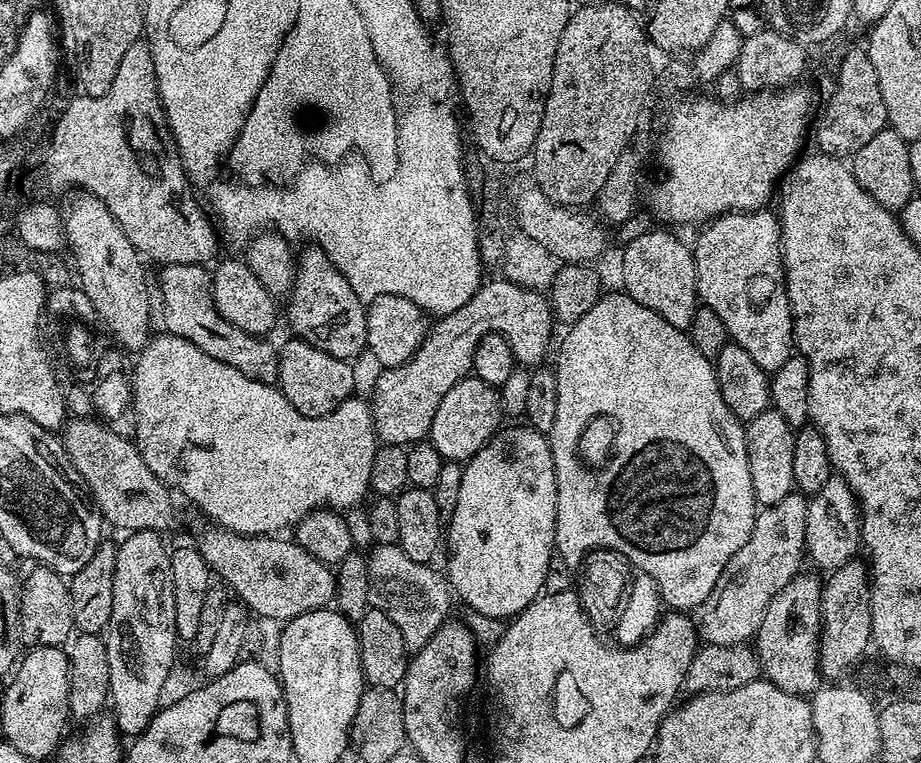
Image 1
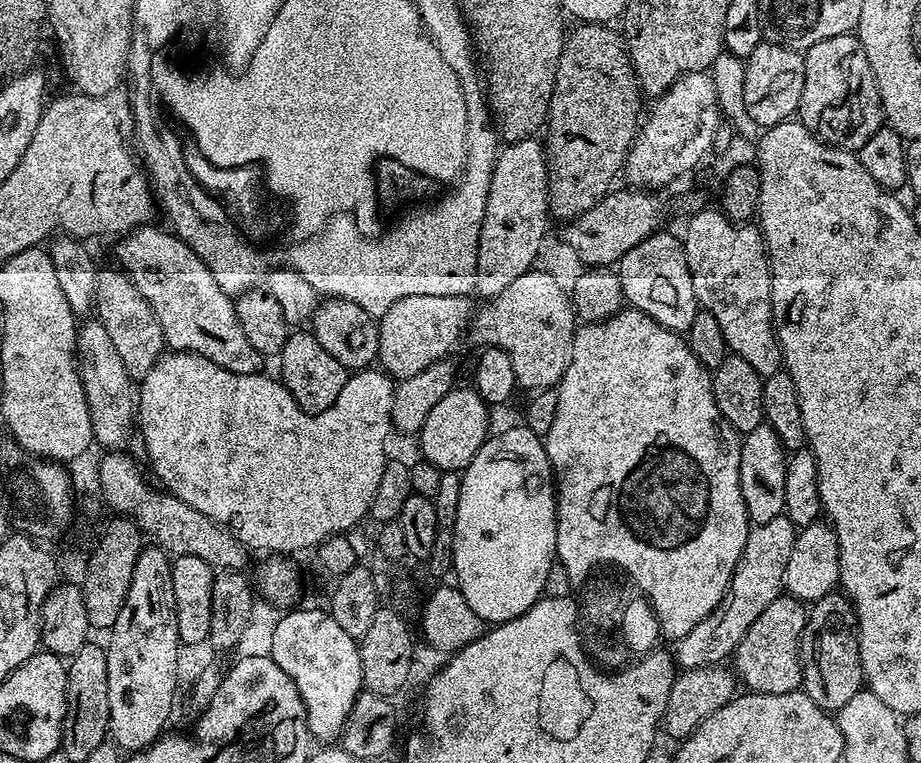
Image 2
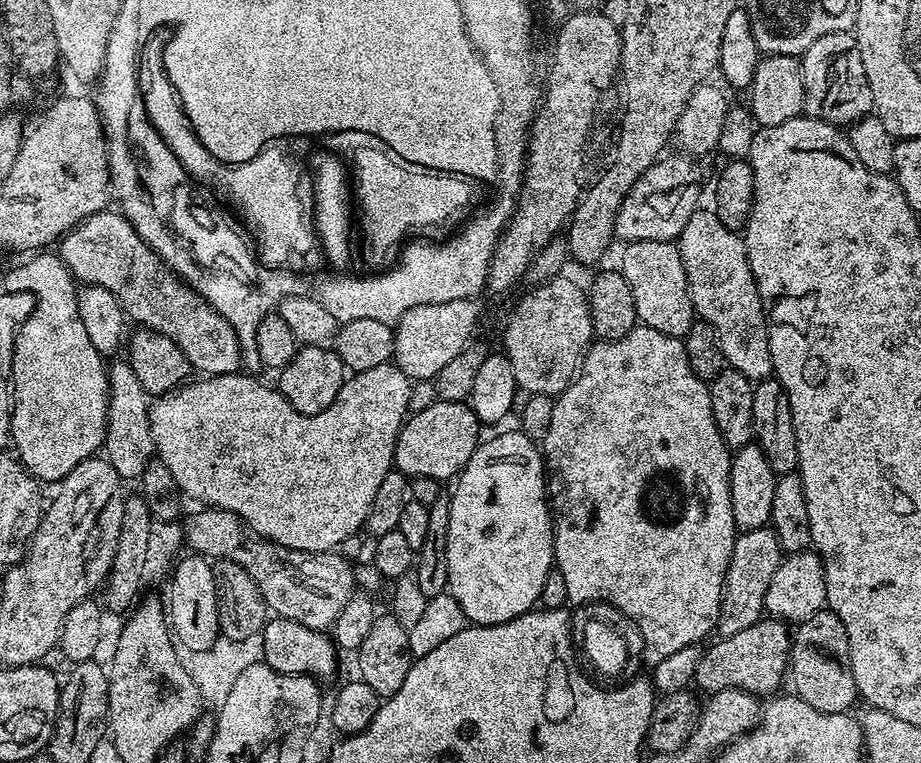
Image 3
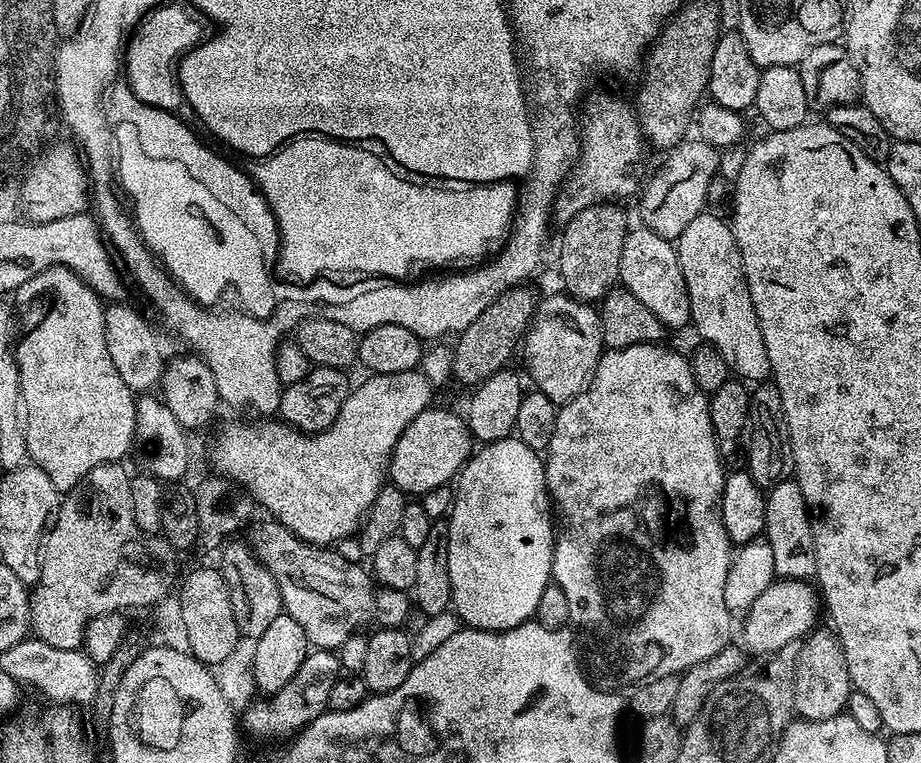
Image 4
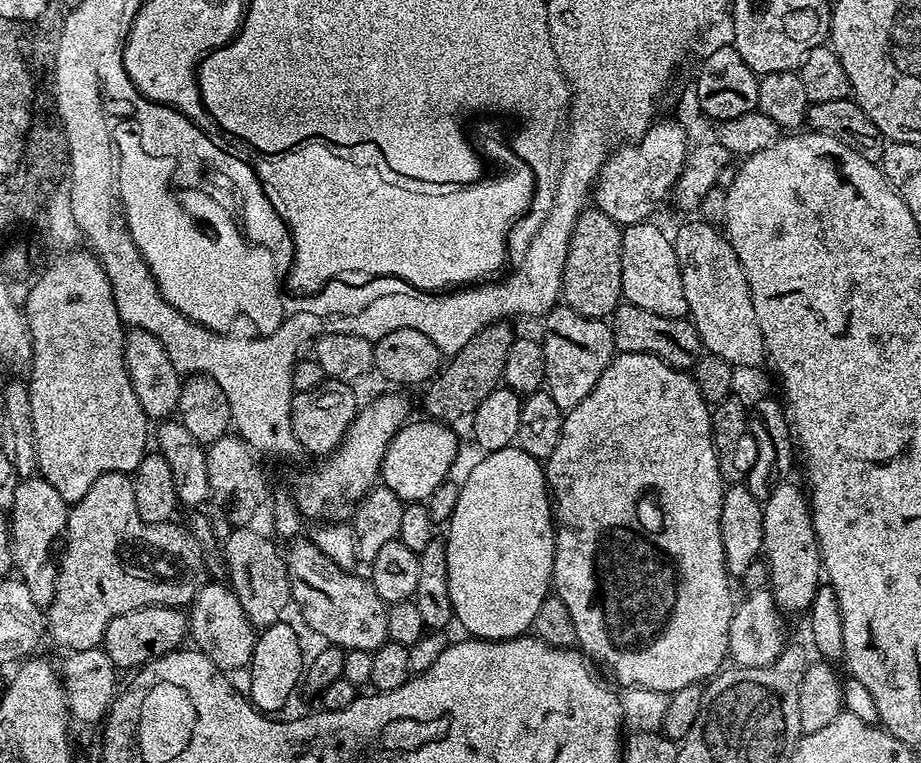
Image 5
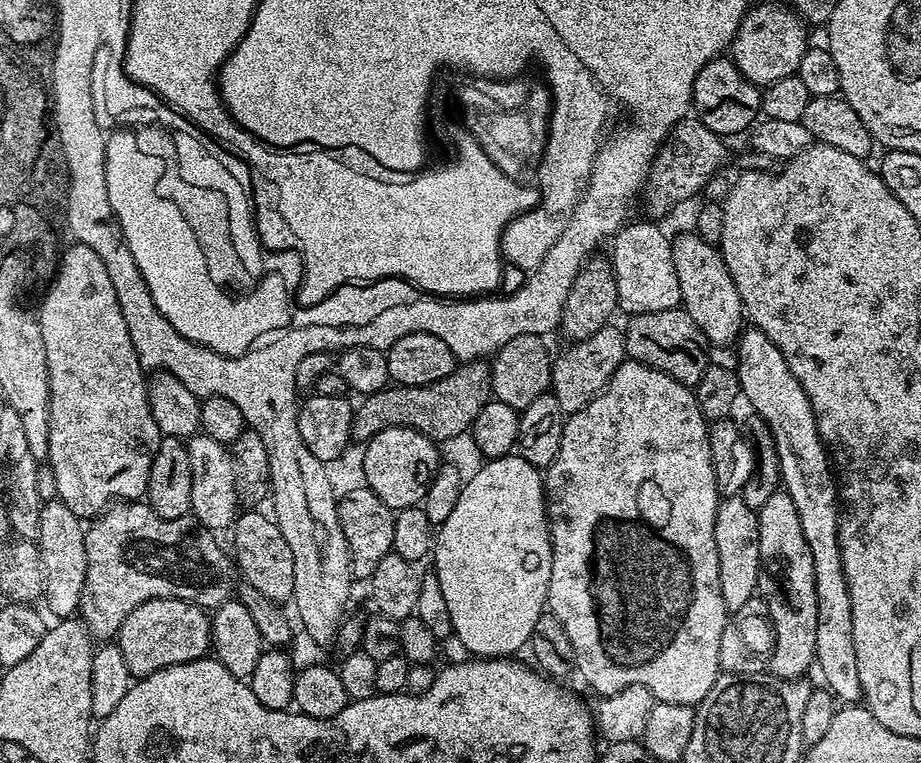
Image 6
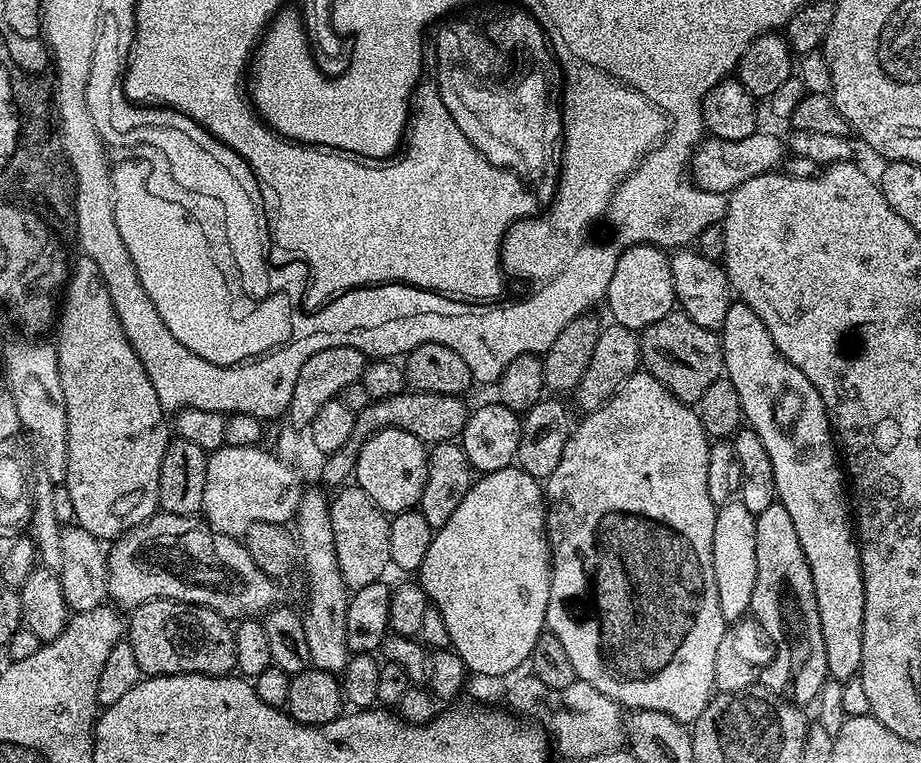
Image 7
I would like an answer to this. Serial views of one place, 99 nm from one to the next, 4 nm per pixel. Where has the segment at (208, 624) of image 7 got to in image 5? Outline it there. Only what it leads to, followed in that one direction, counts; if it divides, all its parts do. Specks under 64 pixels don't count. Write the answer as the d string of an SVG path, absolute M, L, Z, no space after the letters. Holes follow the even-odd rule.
M157 606L130 610L126 614L115 616L110 626L106 626L102 647L105 654L116 663L117 669L139 670L151 660L177 651L183 645L180 643L188 639L187 615L176 606Z

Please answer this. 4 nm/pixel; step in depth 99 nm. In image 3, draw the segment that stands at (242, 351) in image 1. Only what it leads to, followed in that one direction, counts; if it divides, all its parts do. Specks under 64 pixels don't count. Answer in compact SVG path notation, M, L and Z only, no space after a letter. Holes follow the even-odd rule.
M105 210L82 221L59 241L58 255L81 285L102 286L110 290L110 294L114 294L114 298L118 298L118 302L124 307L129 321L137 320L137 325L161 332L166 338L173 340L178 350L186 354L189 364L197 373L204 376L225 376L241 371L240 344L230 322L216 312L193 285L191 288L190 285L183 284L180 281L183 279L168 267L165 257L156 253L139 236L138 230L119 211Z

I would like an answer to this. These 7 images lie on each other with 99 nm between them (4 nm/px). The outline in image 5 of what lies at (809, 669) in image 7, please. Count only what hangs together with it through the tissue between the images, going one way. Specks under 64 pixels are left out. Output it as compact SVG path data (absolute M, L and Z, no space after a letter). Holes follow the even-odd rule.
M781 482L777 484L770 498L762 501L764 513L762 514L762 538L764 539L763 563L768 569L768 584L772 596L776 600L776 607L781 613L788 612L807 613L812 607L812 599L816 597L816 589L822 584L822 565L820 563L820 543L816 541L816 531L812 521L812 506L805 489L796 484Z

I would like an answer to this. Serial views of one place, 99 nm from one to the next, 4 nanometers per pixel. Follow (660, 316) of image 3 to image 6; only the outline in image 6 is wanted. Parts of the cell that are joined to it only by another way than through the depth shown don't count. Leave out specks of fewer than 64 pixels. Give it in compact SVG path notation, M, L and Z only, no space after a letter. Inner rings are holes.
M629 222L616 233L612 244L612 256L610 263L612 273L618 286L618 308L621 313L628 312L632 316L646 314L654 310L670 310L680 304L680 287L678 286L678 274L674 274L674 254L672 253L672 241L669 233L664 233L659 228L659 223L636 224Z

